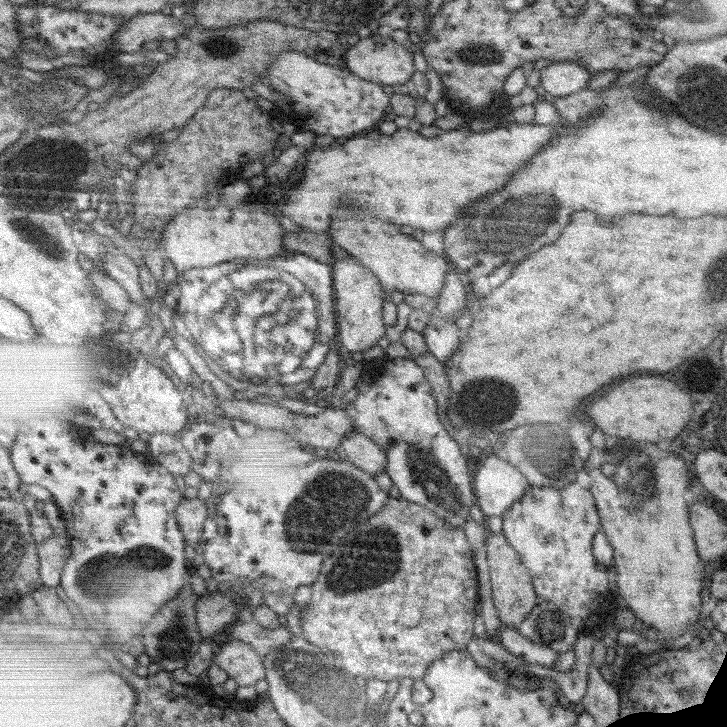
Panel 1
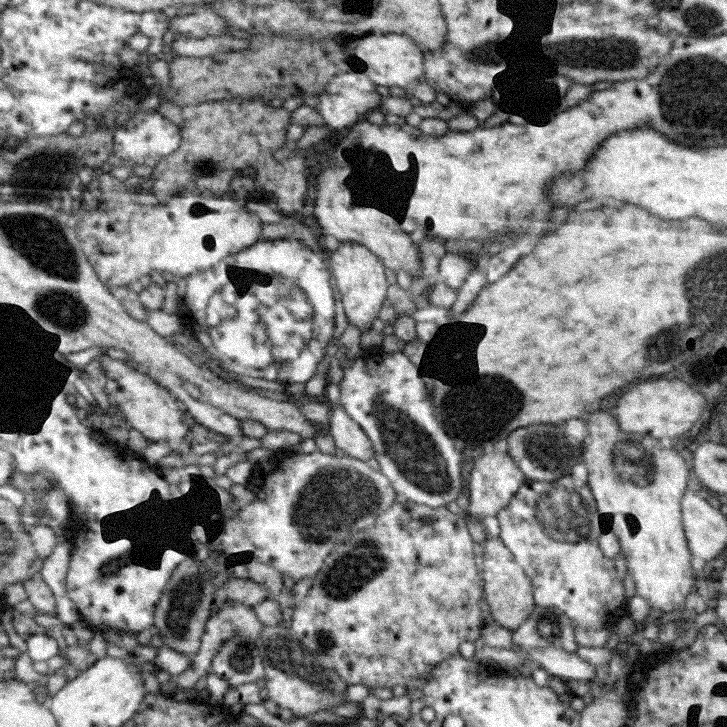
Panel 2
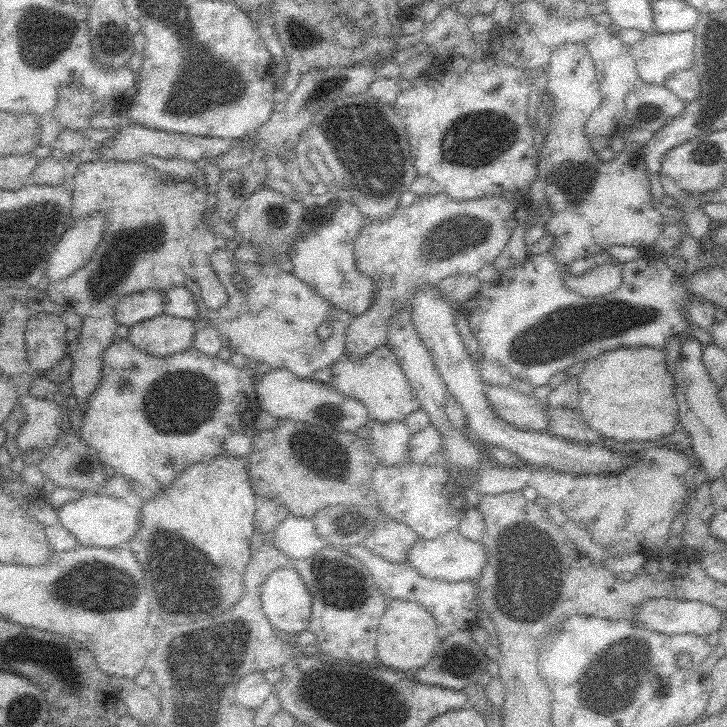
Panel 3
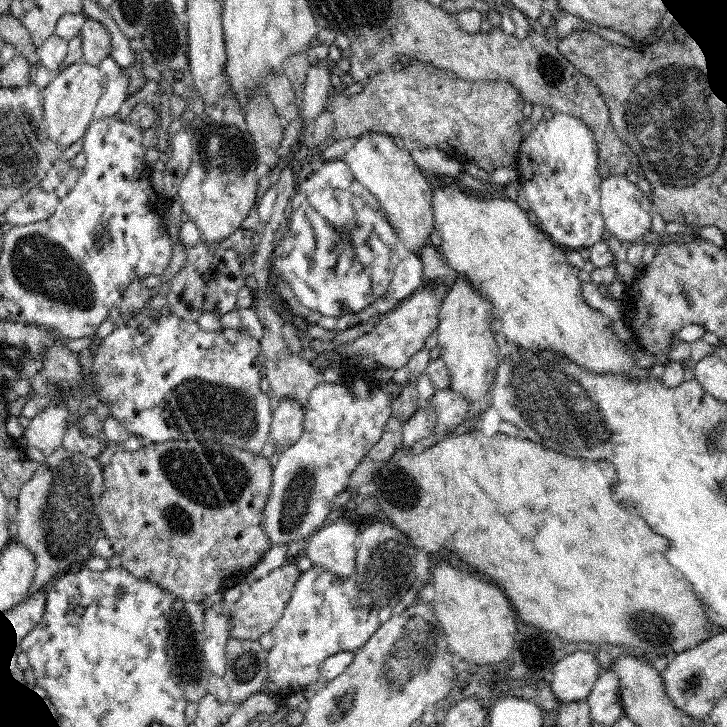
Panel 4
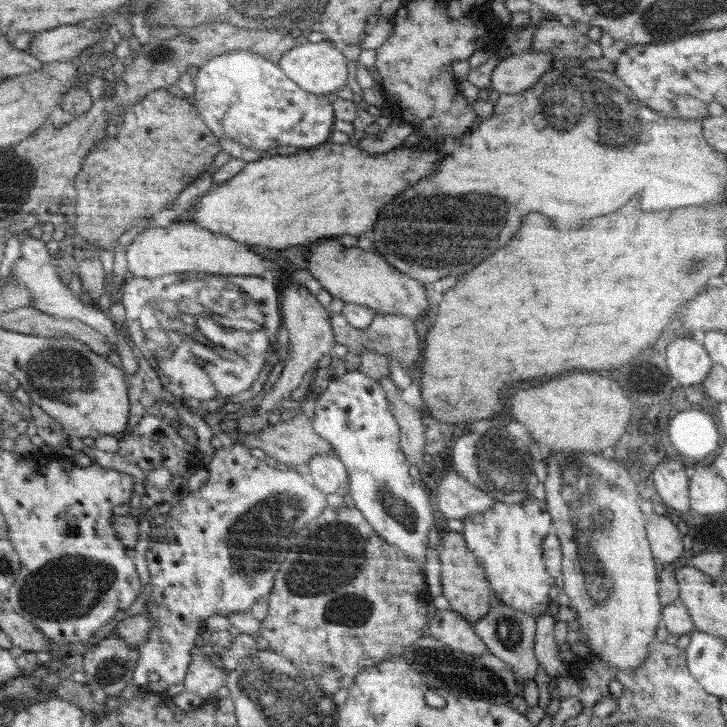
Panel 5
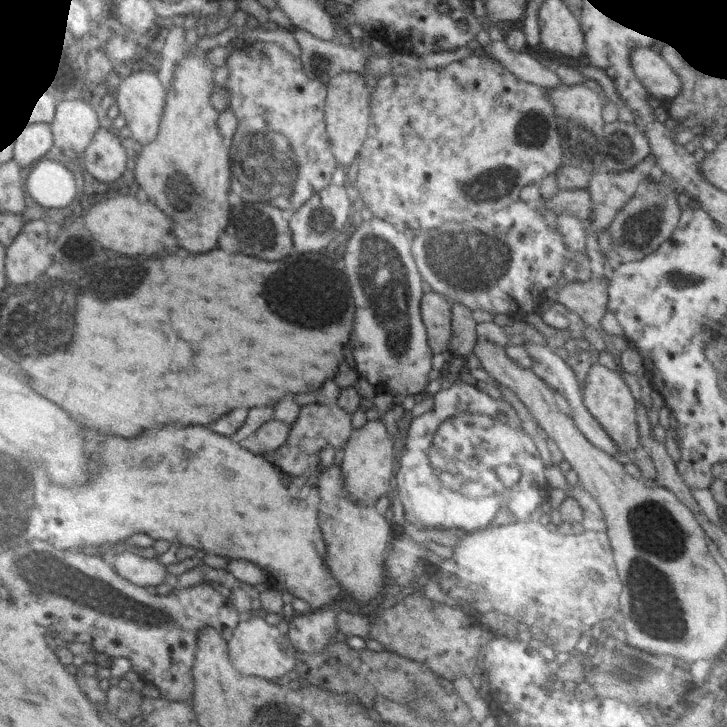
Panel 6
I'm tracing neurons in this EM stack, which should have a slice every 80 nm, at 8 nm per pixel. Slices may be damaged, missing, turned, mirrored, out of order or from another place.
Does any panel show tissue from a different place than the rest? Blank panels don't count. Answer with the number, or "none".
3

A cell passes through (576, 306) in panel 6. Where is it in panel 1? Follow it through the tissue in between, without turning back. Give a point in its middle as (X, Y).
(192, 515)

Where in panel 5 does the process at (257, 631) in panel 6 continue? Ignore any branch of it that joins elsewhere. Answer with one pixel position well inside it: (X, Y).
(318, 68)

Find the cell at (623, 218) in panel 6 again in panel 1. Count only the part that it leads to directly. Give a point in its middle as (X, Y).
(172, 638)

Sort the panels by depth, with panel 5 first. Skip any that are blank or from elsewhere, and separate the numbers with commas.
5, 4, 1, 2, 6

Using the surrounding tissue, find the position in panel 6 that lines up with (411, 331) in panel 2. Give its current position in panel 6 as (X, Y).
(341, 389)

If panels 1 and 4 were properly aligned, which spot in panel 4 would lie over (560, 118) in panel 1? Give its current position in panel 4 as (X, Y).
(677, 393)

